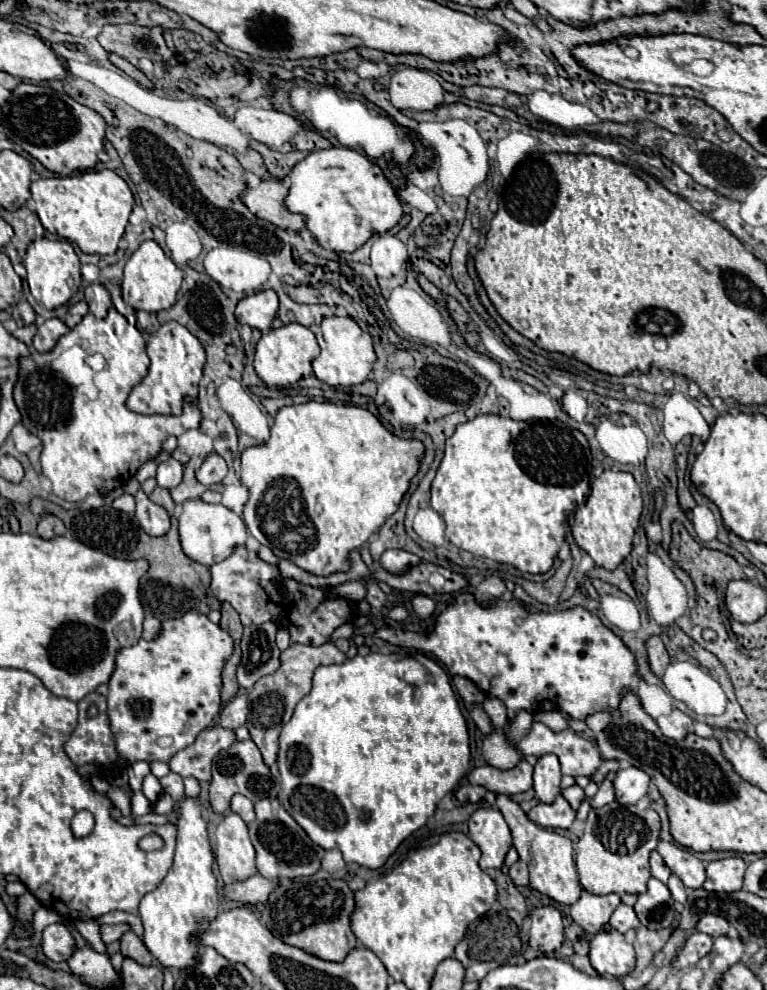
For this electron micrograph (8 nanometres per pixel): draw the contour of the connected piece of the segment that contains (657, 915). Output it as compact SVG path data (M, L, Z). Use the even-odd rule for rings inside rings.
M656 878L648 880L648 890L638 896L634 910L638 914L638 920L650 930L670 928L676 920L674 900L666 884L658 882Z

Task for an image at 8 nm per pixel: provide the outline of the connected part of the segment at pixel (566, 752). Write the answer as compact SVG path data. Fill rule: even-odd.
M534 722L530 732L520 738L518 748L524 756L532 754L536 758L544 754L556 754L562 764L562 774L568 776L586 776L590 778L592 772L602 764L600 750L586 738L578 736L574 730L552 732L546 724Z

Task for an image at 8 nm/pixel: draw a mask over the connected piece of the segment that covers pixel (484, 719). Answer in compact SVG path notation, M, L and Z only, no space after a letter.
M474 706L468 710L470 712L470 718L476 722L476 726L482 730L482 734L488 734L492 730L492 724L488 720L488 714L482 710L482 706Z

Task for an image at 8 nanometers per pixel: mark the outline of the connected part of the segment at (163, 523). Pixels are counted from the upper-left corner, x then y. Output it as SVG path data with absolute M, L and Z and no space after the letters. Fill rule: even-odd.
M142 490L136 492L134 516L140 522L140 526L144 528L144 532L150 536L164 536L170 528L168 512L160 504L154 504Z

